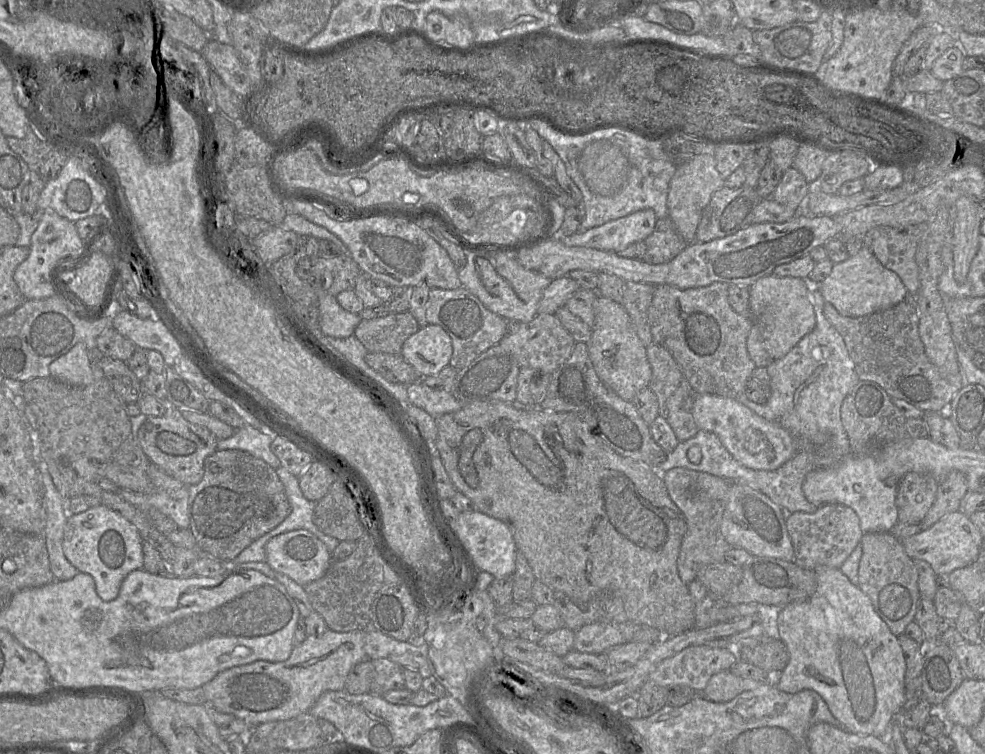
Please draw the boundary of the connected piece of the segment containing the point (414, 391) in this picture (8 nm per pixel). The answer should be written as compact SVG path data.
M422 380L408 384L409 402L430 414L433 418L460 410L463 406L451 392L434 390L423 384Z

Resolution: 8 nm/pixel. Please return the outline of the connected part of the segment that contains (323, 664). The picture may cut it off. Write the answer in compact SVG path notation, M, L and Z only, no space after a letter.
M327 629L321 636L307 636L300 645L293 648L285 661L257 660L224 670L202 686L207 704L219 712L232 714L235 718L244 720L251 727L294 718L307 712L322 693L344 689L350 670L367 658L364 650L366 631L336 632Z

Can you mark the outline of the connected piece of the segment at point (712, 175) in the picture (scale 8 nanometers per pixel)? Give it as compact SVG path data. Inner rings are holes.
M711 152L697 155L677 167L670 181L667 197L668 218L688 244L696 241L696 231L702 212L712 195L725 186L724 181L716 168L715 158Z

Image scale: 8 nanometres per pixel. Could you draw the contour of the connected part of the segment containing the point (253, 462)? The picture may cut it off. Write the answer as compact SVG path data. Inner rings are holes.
M237 449L216 450L204 461L204 474L200 482L188 486L189 529L202 555L224 563L231 563L245 548L278 526L289 514L290 504L285 488L276 471L268 463L250 453Z

